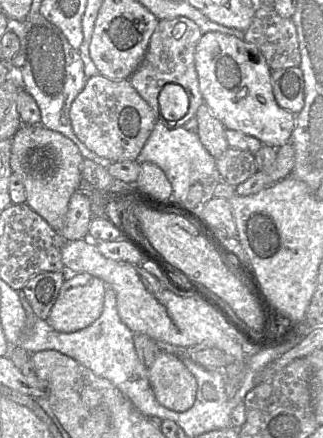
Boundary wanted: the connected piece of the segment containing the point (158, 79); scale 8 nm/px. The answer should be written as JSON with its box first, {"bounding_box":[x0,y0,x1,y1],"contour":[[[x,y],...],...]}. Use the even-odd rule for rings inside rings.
{"bounding_box":[129,17,205,128],"contour":[[[187,17],[160,20],[150,38],[147,52],[141,64],[129,79],[133,88],[152,108],[158,121],[162,121],[164,124],[165,121],[161,115],[158,102],[161,90],[169,83],[179,84],[185,89],[190,98],[189,112],[178,123],[166,123],[169,128],[184,127],[189,120],[196,116],[199,107],[205,103],[195,67],[195,51],[202,35],[199,26]]]}

